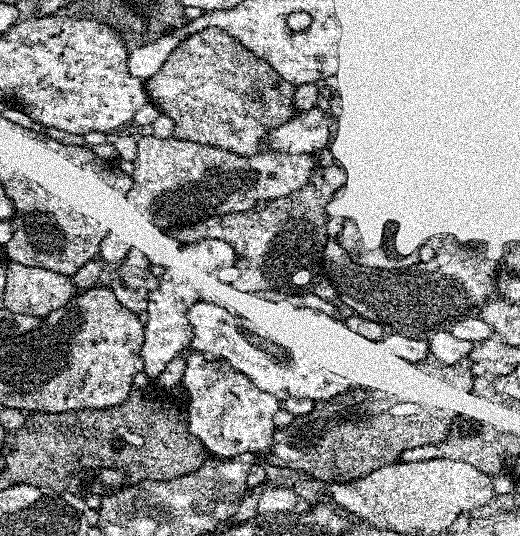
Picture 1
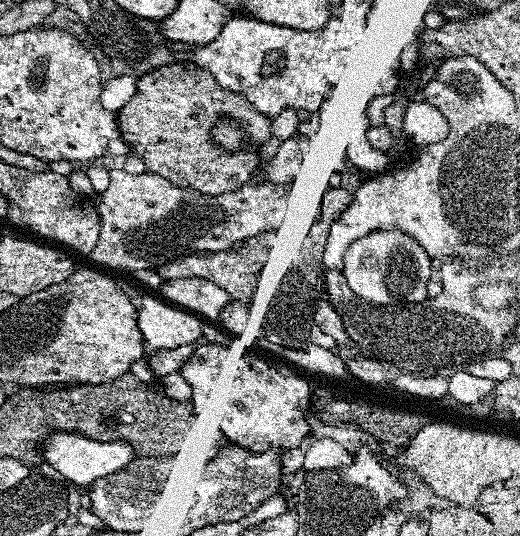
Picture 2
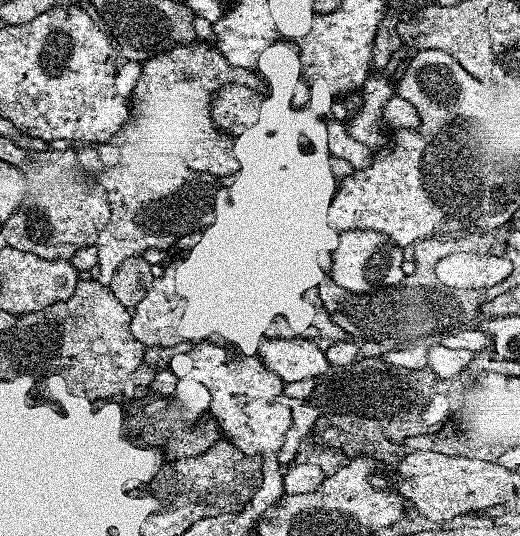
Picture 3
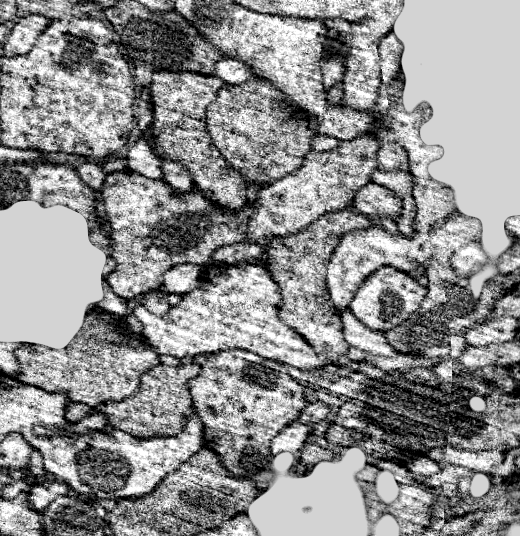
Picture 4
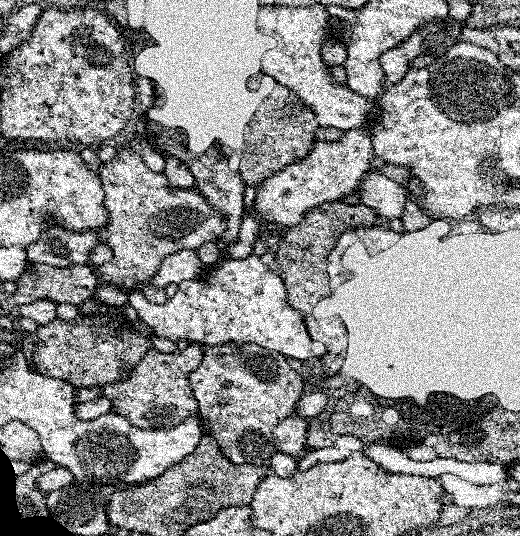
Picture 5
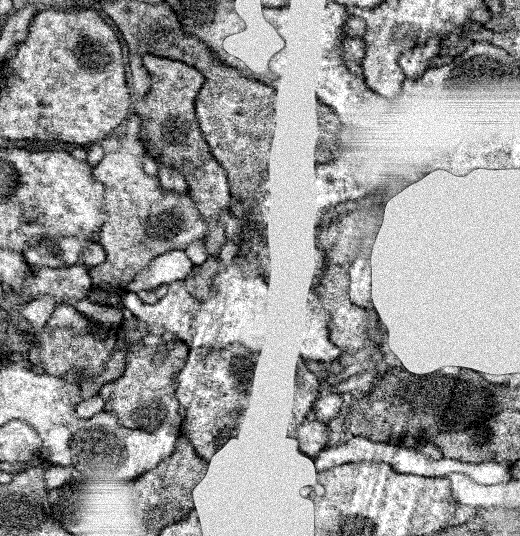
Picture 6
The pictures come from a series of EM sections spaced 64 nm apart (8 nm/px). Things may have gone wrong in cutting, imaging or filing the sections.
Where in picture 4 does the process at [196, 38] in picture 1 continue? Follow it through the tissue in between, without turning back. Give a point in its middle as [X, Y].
[179, 133]

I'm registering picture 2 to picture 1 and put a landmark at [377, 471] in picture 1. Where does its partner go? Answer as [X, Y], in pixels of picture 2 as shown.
[419, 429]

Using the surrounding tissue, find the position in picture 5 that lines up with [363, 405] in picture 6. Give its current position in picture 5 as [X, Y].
[350, 405]

